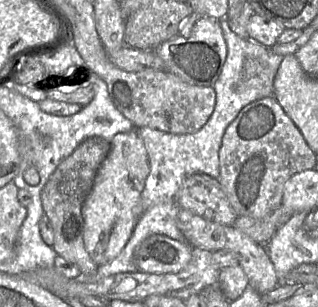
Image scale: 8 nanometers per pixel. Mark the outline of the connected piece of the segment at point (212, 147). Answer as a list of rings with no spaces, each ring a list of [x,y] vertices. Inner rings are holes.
[[[219,19],[219,23],[227,44],[227,57],[218,79],[213,84],[216,104],[211,117],[200,130],[191,134],[172,134],[149,127],[140,128],[139,134],[147,150],[150,165],[149,175],[141,194],[141,216],[121,252],[111,261],[97,266],[94,274],[86,274],[90,276],[90,280],[97,281],[117,273],[137,271],[133,260],[134,252],[151,235],[165,235],[180,242],[187,242],[184,234],[177,227],[180,207],[175,201],[184,179],[194,173],[219,177],[219,149],[227,127],[248,104],[274,96],[274,79],[284,56],[272,52],[270,47],[256,41],[238,37],[231,30],[226,19]],[[246,58],[256,58],[261,63],[261,71],[257,75],[247,77],[245,74],[243,66]]]

